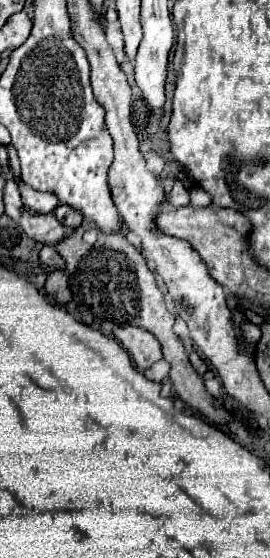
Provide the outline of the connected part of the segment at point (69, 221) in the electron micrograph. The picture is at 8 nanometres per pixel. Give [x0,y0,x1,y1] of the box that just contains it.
[54,204,82,228]

